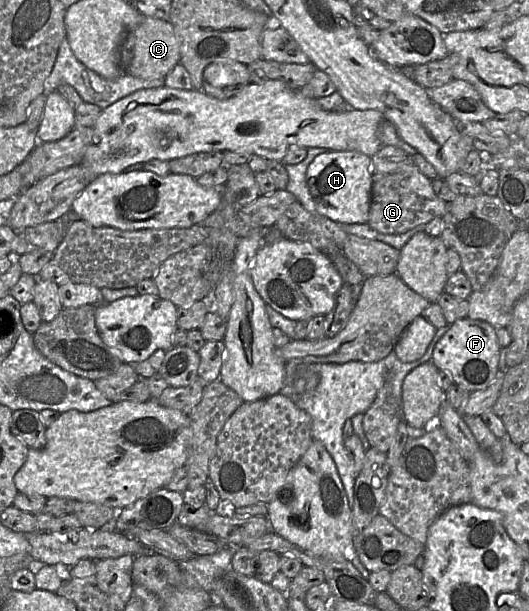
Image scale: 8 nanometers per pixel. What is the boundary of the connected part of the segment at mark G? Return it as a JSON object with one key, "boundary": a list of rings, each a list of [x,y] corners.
{"boundary":[[[416,165],[403,166],[399,171],[375,178],[372,185],[368,224],[383,234],[402,234],[417,226],[425,226],[436,217],[443,217],[448,203],[437,196],[432,180],[421,173]]]}

